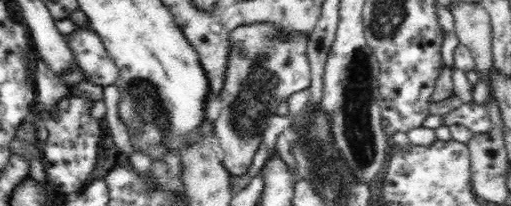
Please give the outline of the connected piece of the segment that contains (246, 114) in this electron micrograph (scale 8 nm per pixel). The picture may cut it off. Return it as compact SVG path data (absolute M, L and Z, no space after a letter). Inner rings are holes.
M255 23L239 25L236 29L233 29L230 32L229 40L231 40L231 48L233 48L233 50L231 50L231 54L228 54L228 67L226 68L224 84L222 86L223 92L221 92L219 96L221 111L219 117L213 122L213 125L215 138L217 139L217 141L219 141L219 147L221 147L222 150L222 161L224 167L232 174L232 176L241 176L242 174L245 174L245 172L247 172L249 168L251 168L253 156L255 156L255 152L257 152L257 149L259 148L259 138L262 136L263 130L266 128L266 124L263 124L263 118L269 118L271 114L275 114L275 108L277 108L277 104L279 104L279 102L281 102L283 98L288 99L292 94L309 88L312 79L312 72L309 68L308 56L305 55L308 41L305 41L304 36L297 36L297 39L295 40L284 40L284 32L277 32L273 23Z

